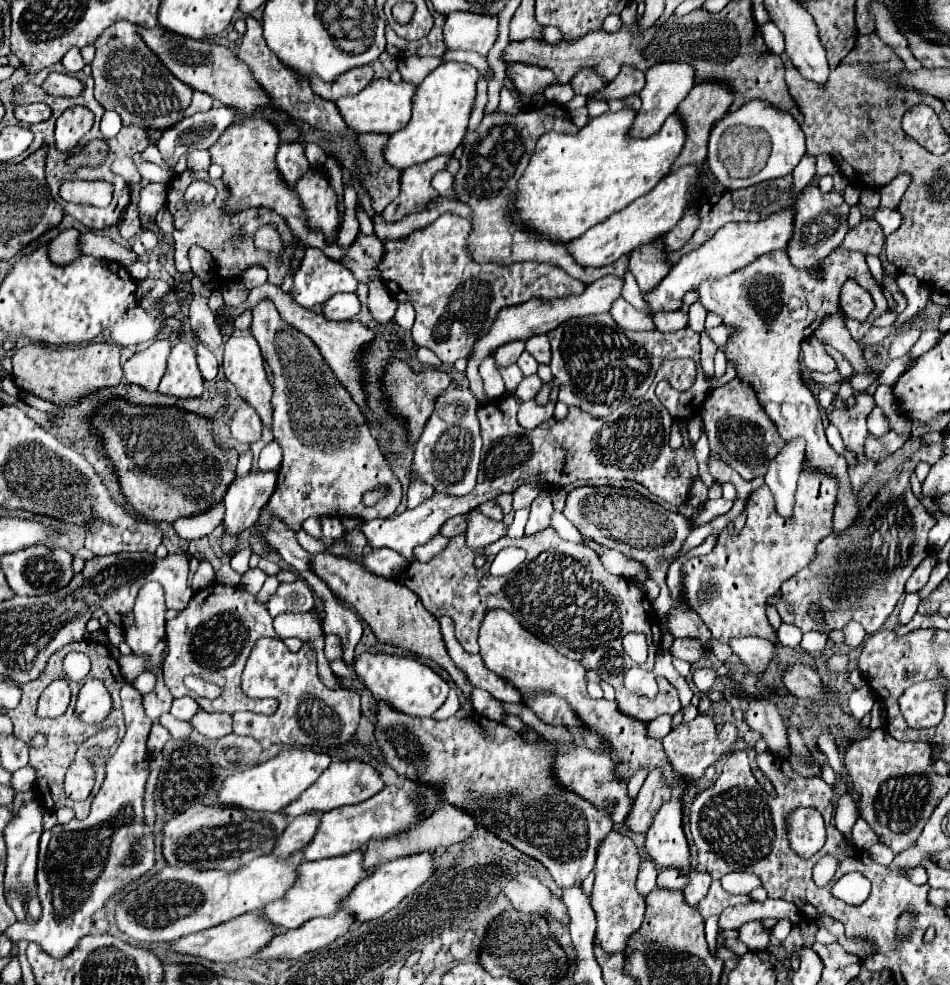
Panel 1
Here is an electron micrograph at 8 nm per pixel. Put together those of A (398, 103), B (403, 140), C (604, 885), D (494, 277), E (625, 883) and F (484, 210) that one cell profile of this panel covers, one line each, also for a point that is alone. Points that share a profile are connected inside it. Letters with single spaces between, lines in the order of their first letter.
A
B
C E
D
F

